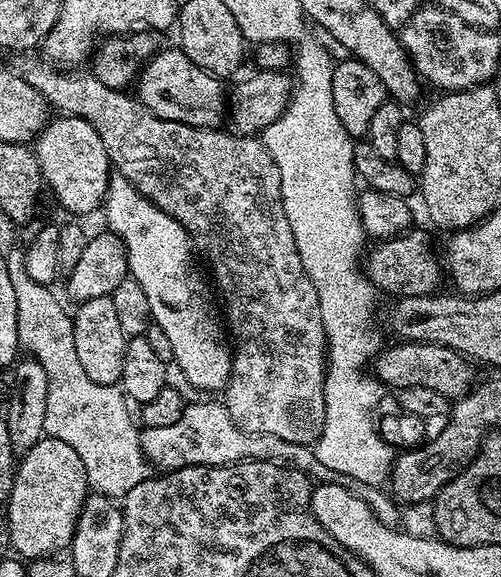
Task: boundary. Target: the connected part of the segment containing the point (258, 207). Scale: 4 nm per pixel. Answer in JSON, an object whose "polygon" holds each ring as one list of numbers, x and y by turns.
{"polygon":[[36,60,26,61,24,68,19,69,20,77,30,86,34,86,34,90,41,92,57,113,65,116,77,116,90,122,90,126,94,126,94,130,98,130,98,138,102,138,102,146,106,146,109,165,115,171,117,168,120,171,117,173,123,179,131,182,147,200,154,202,158,206,158,210,170,214,170,218,178,221,192,237,195,247,199,251,200,248,204,251,204,256,208,259,213,274,216,275,216,284,220,287,221,297,219,296,219,299,222,301,222,316,226,321,231,343,234,345,232,373,228,379,228,385,222,390,222,403,228,409,230,418,247,433,265,432,265,434,285,439,286,442,315,445,316,440,320,437,321,429,324,428,326,412,326,398,324,397,326,341,322,326,322,314,318,306,318,290,314,290,314,282,310,282,310,274,306,274,306,266,302,266,302,258,298,254,298,246,294,242,294,230,290,230,290,218,286,218,286,210,282,206,282,178,278,174,278,166,274,162,274,158,270,158,270,150,266,150,263,139,256,136,238,136,228,130,195,128,194,126,186,126,182,122,170,122,166,118,158,118,150,109,145,108,135,95,118,88,105,86,103,82,98,82,98,78,92,76,91,71,65,70,51,62,43,63,39,64]]}

